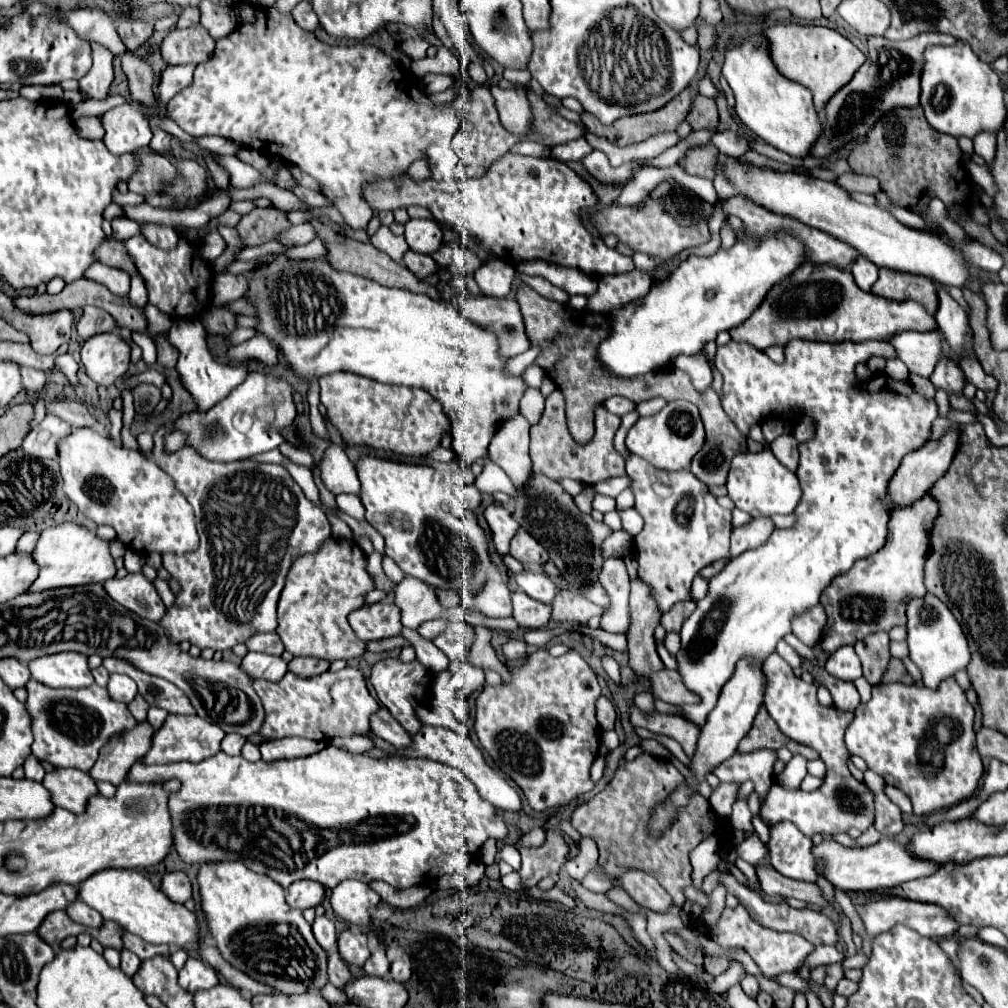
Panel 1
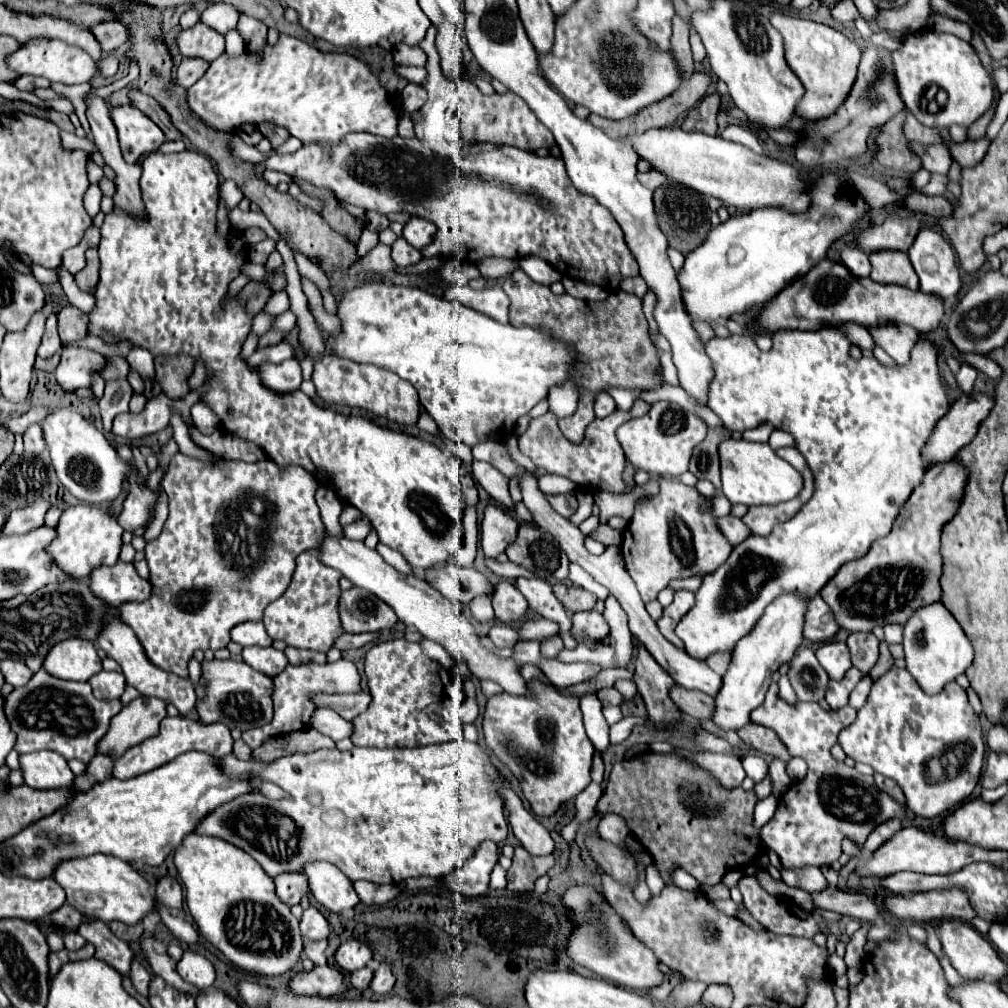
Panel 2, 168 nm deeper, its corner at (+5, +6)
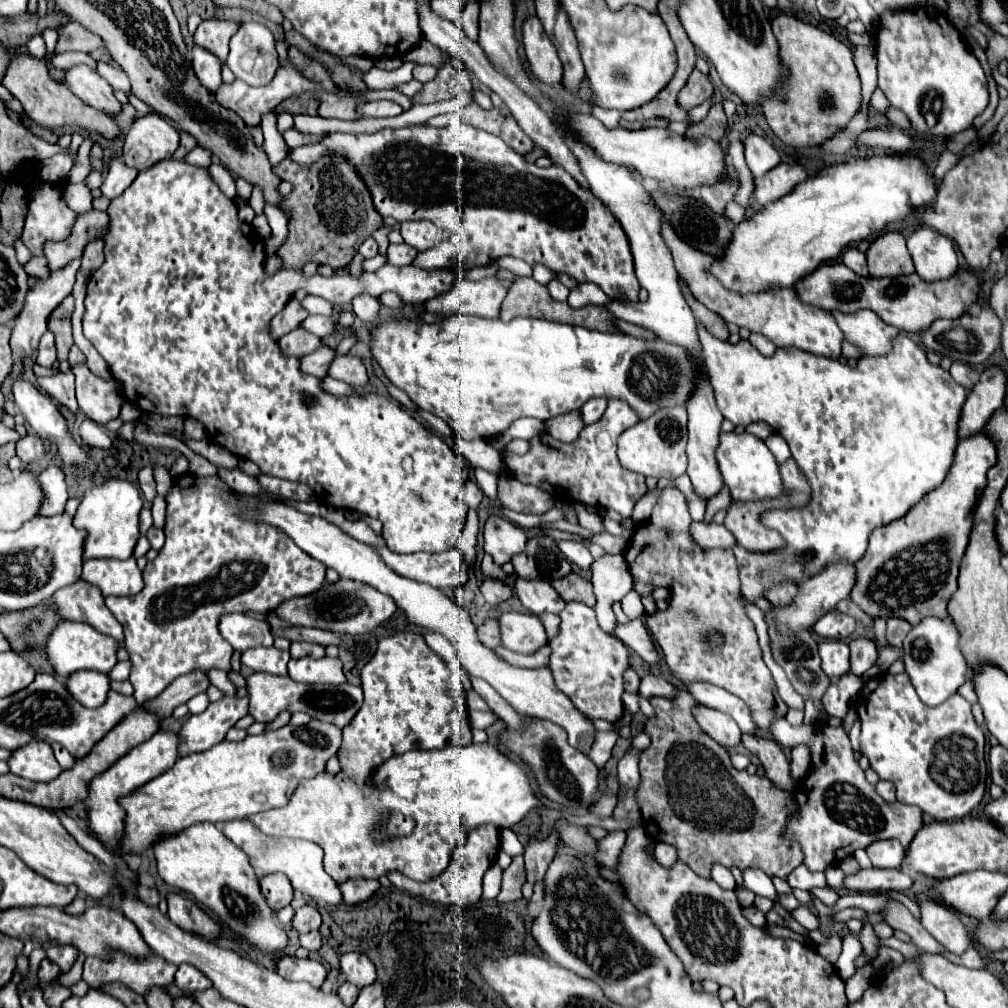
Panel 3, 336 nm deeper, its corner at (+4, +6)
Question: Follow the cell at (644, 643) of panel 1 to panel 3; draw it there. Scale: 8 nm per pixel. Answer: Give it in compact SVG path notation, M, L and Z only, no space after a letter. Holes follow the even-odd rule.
M680 691L678 699L650 699L656 709L656 717L648 719L644 731L650 735L650 747L640 755L640 777L638 803L642 813L642 827L654 841L670 843L676 847L678 857L686 863L706 863L706 877L710 877L712 863L722 863L740 871L748 867L762 869L770 877L786 877L804 861L800 845L784 837L786 823L798 809L792 793L776 789L768 777L750 775L748 771L738 771L730 763L730 755L714 739L710 739L696 723L692 711L698 701L688 693Z

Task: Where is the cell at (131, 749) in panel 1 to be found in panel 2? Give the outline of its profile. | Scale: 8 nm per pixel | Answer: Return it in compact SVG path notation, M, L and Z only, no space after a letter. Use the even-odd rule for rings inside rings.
M137 697L125 705L123 711L111 719L109 731L97 743L97 753L117 759L127 749L155 737L159 733L159 721L167 715L165 705L165 701L155 697Z

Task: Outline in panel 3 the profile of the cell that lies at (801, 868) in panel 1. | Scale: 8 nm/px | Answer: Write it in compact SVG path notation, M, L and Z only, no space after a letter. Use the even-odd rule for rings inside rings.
M820 887L820 889L814 889L814 891L810 891L816 899L820 899L826 907L834 907L836 905L836 901L838 901L838 893L834 891L834 889L830 889L830 887Z

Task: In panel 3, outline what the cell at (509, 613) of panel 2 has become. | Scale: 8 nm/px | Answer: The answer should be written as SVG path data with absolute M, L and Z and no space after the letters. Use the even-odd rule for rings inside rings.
M488 577L480 583L480 591L490 605L500 605L502 601L512 597L512 589L508 585L504 585L502 581L496 581L496 579L488 579Z

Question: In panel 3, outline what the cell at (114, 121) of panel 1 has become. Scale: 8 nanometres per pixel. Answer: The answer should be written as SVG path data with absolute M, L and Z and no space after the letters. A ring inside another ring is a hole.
M160 115L138 117L124 139L124 163L146 171L152 165L172 159L180 145L180 133Z

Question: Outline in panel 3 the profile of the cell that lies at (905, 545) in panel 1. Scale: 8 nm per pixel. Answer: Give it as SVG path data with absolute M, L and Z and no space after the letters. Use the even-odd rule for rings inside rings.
M986 431L974 433L966 439L960 439L954 455L954 467L950 469L950 475L942 481L940 487L926 493L902 519L896 519L894 523L888 523L884 527L878 527L870 535L870 547L866 555L856 561L858 579L850 593L850 599L868 615L872 617L902 617L910 621L912 625L918 625L924 617L932 615L938 619L948 619L946 605L952 597L952 593L958 587L958 569L960 561L964 557L964 551L968 547L968 537L974 525L974 509L976 503L986 487L986 473L990 467L996 465L996 445L992 437Z

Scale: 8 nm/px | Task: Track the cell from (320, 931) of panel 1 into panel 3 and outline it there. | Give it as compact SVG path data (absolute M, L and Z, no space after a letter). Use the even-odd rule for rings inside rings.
M312 905L296 909L294 917L292 917L292 927L298 933L308 933L308 931L318 929L320 927L320 913L318 913L318 909L312 907Z

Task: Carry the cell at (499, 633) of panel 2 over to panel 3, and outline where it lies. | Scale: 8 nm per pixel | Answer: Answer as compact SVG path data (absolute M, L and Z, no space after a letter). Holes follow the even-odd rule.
M486 619L482 625L478 625L476 635L484 647L498 647L500 645L500 635L498 635L498 621L496 619Z

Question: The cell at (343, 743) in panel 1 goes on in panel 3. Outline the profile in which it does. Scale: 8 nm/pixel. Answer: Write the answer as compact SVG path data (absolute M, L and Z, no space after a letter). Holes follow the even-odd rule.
M310 721L302 727L280 727L276 731L264 731L262 735L248 735L246 739L234 743L234 741L222 741L214 745L210 751L202 751L198 755L188 755L188 759L178 759L172 769L162 773L160 777L152 779L140 791L134 791L132 795L120 799L120 805L128 811L126 815L126 835L122 839L122 851L128 853L140 853L142 849L150 849L156 839L160 839L164 833L182 831L198 821L210 821L210 823L224 823L226 819L234 817L248 817L256 815L260 811L268 811L274 807L284 807L292 795L292 791L298 787L302 779L316 777L324 771L326 761L336 755L340 749L340 733L342 729L322 723L322 721Z

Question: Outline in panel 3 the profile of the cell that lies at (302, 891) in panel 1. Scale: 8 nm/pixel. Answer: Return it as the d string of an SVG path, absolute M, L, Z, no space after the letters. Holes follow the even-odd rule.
M284 875L258 877L258 885L272 911L280 911L282 907L286 907L292 901L294 889L290 887L290 883Z

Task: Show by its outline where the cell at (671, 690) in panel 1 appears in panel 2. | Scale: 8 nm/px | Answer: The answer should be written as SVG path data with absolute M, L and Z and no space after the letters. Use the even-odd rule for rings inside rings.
M675 683L669 689L669 697L683 713L687 713L695 719L709 719L709 715L713 713L713 697L709 697L701 691L691 691L691 689L685 689L683 685Z

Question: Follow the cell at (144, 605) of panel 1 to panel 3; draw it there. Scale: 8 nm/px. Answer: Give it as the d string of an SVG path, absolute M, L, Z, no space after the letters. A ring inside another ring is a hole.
M86 559L82 579L96 585L102 595L136 595L142 591L142 571L136 559Z

